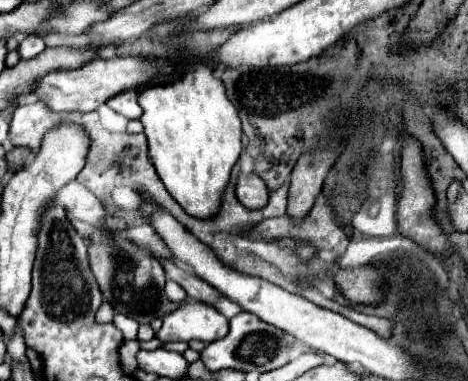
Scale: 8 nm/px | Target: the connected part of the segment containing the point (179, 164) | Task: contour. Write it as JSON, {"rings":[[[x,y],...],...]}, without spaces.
{"rings":[[[190,61],[182,67],[178,77],[168,83],[150,85],[138,93],[138,105],[144,109],[140,117],[144,125],[144,135],[148,139],[148,155],[160,179],[164,181],[168,193],[182,205],[182,209],[192,217],[212,217],[220,207],[220,197],[230,179],[230,169],[242,151],[242,127],[236,107],[226,97],[222,81],[214,75],[214,69],[204,61]]]}

